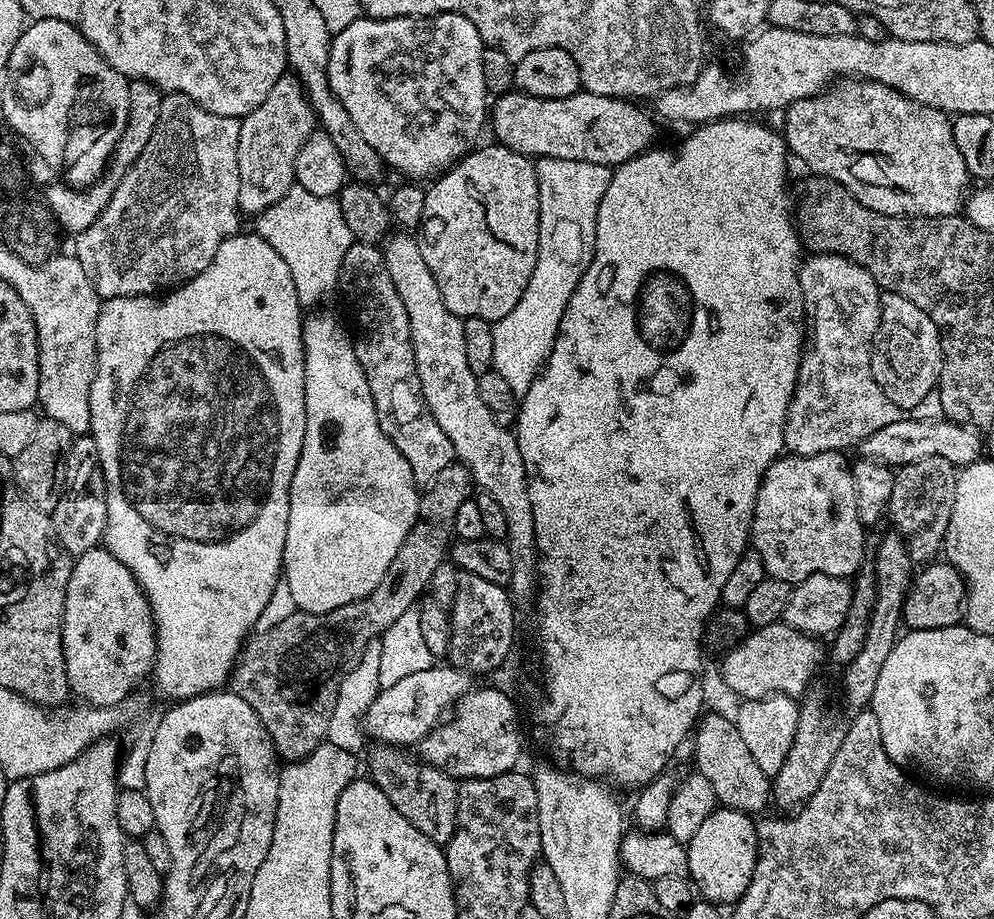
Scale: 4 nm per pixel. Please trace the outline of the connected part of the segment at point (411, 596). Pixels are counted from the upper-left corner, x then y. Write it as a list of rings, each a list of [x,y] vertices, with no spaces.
[[[459,462],[446,466],[446,470],[438,474],[436,481],[423,489],[412,532],[406,536],[406,542],[402,542],[402,550],[394,554],[394,562],[390,562],[390,570],[382,574],[382,582],[378,582],[378,586],[374,586],[374,590],[370,590],[366,598],[350,602],[346,606],[338,606],[338,610],[329,612],[298,610],[290,614],[290,618],[278,622],[278,626],[270,626],[270,630],[265,632],[256,632],[245,643],[236,667],[232,670],[231,691],[237,692],[239,696],[246,698],[246,702],[250,702],[250,707],[254,709],[254,714],[258,714],[262,726],[266,726],[272,745],[285,761],[306,758],[319,744],[325,743],[327,727],[334,714],[342,680],[361,661],[370,640],[383,636],[401,614],[417,607],[416,599],[420,595],[424,596],[429,591],[434,570],[439,563],[446,560],[454,543],[454,517],[458,514],[462,502],[473,499],[473,496],[472,472],[467,466]]]

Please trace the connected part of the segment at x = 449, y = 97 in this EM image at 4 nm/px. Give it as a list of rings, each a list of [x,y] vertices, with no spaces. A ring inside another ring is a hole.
[[[439,12],[436,16],[403,16],[402,18],[386,18],[385,20],[374,20],[371,18],[359,18],[352,22],[350,26],[332,37],[332,49],[330,50],[330,62],[328,63],[328,81],[330,90],[346,106],[346,114],[350,114],[350,119],[354,121],[354,126],[374,146],[381,160],[389,169],[397,168],[401,172],[401,177],[411,178],[413,181],[423,181],[423,176],[427,178],[435,177],[452,167],[457,160],[467,156],[473,151],[476,139],[480,136],[480,131],[485,131],[486,117],[490,112],[490,93],[486,82],[482,78],[482,54],[486,45],[478,34],[474,22],[462,18],[453,12]]]

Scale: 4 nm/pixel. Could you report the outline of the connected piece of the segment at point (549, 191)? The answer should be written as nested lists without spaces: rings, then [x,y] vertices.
[[[539,157],[535,161],[538,178],[538,198],[540,199],[540,221],[538,222],[538,258],[534,266],[534,274],[530,274],[530,282],[526,290],[522,290],[522,298],[518,298],[518,306],[506,314],[506,318],[492,324],[494,334],[493,369],[510,382],[513,392],[522,394],[539,376],[544,363],[548,361],[550,350],[556,341],[556,335],[562,322],[562,314],[566,314],[566,306],[578,286],[582,282],[582,274],[596,253],[596,219],[598,206],[602,202],[602,194],[606,194],[606,186],[610,186],[613,169],[606,164],[594,162],[574,162],[562,158]]]

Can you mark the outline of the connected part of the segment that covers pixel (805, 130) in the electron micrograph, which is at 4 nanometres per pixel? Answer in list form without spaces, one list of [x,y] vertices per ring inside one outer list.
[[[841,78],[835,81],[827,90],[819,92],[817,96],[802,98],[791,104],[786,110],[786,116],[788,116],[788,121],[785,122],[784,128],[782,127],[782,135],[789,153],[795,159],[797,156],[808,167],[807,171],[809,173],[825,176],[842,186],[846,186],[846,190],[850,190],[850,194],[854,194],[854,198],[858,198],[858,202],[862,202],[862,206],[887,216],[955,216],[965,207],[970,177],[966,170],[966,162],[962,160],[962,153],[954,142],[952,120],[949,113],[920,104],[917,100],[911,100],[906,94],[902,94],[882,82],[859,78]]]

